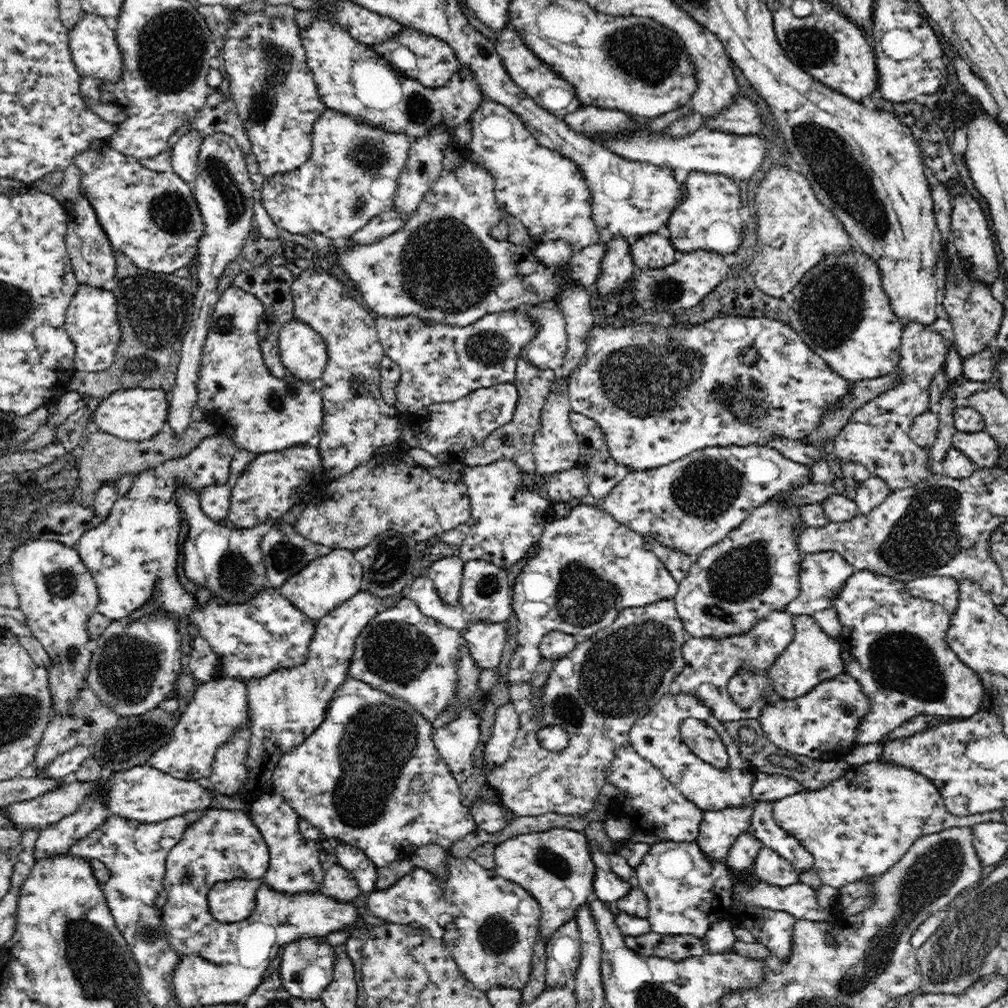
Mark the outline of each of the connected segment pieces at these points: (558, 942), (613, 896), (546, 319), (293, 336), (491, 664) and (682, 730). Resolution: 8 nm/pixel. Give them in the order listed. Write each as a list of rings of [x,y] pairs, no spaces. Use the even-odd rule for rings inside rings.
[[[575,915],[550,934],[546,943],[544,991],[571,986],[581,959],[580,925]]]
[[[592,845],[592,849],[598,870],[594,896],[608,903],[616,902],[628,896],[633,889],[633,884],[627,878],[616,874],[611,866],[608,866],[608,855],[600,852],[600,849],[596,849],[596,846]]]
[[[559,306],[520,309],[539,321],[539,336],[527,346],[523,357],[540,368],[558,370],[567,353],[567,326]]]
[[[299,316],[288,318],[279,330],[283,363],[300,378],[320,381],[329,354],[323,334]]]
[[[480,623],[468,631],[462,631],[463,638],[472,647],[472,655],[480,660],[484,669],[499,667],[506,642],[506,625]]]
[[[686,718],[679,725],[679,733],[684,744],[687,744],[696,756],[722,773],[729,773],[730,755],[718,729],[712,728],[706,721]]]

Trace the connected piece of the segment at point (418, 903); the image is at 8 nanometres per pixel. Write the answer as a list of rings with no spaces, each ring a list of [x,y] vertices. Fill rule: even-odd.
[[[447,852],[444,872],[433,872],[427,868],[414,868],[386,890],[371,892],[366,900],[369,916],[382,918],[384,924],[422,924],[428,932],[448,949],[456,961],[462,977],[477,989],[488,990],[490,986],[506,983],[507,986],[524,987],[530,978],[531,956],[537,932],[540,930],[541,904],[520,883],[512,882],[495,870],[482,868],[473,858]]]

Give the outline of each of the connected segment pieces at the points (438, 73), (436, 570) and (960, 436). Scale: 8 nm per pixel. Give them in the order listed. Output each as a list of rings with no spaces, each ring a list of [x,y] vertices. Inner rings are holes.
[[[407,27],[406,34],[402,34],[400,38],[396,37],[392,41],[374,45],[374,47],[401,74],[417,80],[428,88],[446,86],[452,75],[459,69],[456,55],[452,52],[450,45],[438,41],[434,37],[422,35],[416,29],[410,27]]]
[[[457,556],[444,557],[444,560],[434,561],[426,572],[428,578],[435,583],[437,593],[443,601],[454,602],[460,594],[461,580],[466,562]]]
[[[987,430],[975,433],[958,432],[953,446],[967,454],[979,468],[994,469],[1002,464],[1001,448]]]

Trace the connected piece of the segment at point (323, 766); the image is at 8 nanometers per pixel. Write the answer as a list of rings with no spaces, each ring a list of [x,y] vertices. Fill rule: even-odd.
[[[352,678],[344,682],[344,685],[332,697],[329,705],[327,717],[322,726],[316,729],[303,745],[286,753],[274,771],[276,792],[285,796],[300,816],[316,826],[323,837],[333,838],[338,844],[350,845],[363,850],[376,866],[386,867],[399,858],[411,858],[417,848],[426,845],[438,845],[448,851],[455,845],[455,842],[479,828],[472,818],[470,809],[462,804],[462,792],[459,786],[461,782],[456,780],[451,766],[448,766],[441,752],[436,748],[434,739],[436,729],[434,729],[432,720],[426,719],[411,702],[408,702],[406,698],[388,694],[378,687],[372,687],[370,683]]]

